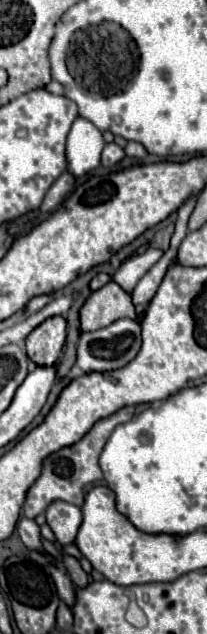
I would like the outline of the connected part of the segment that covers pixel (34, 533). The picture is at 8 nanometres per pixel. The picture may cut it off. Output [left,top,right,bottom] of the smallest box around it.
[16,517,46,553]

